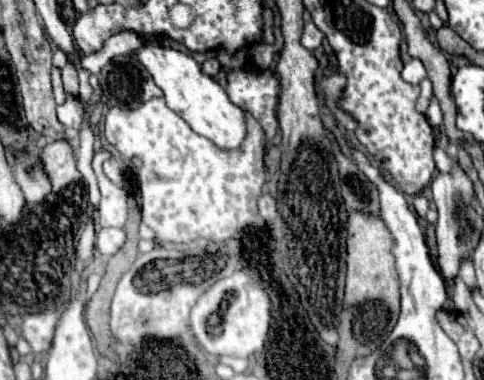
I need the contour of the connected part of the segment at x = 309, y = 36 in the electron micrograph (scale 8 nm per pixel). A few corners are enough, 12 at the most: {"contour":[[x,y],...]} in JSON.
{"contour":[[307,19],[301,45],[309,51],[321,47],[323,33]]}

